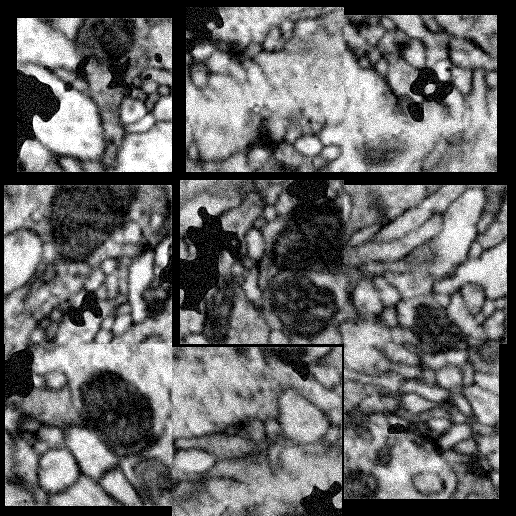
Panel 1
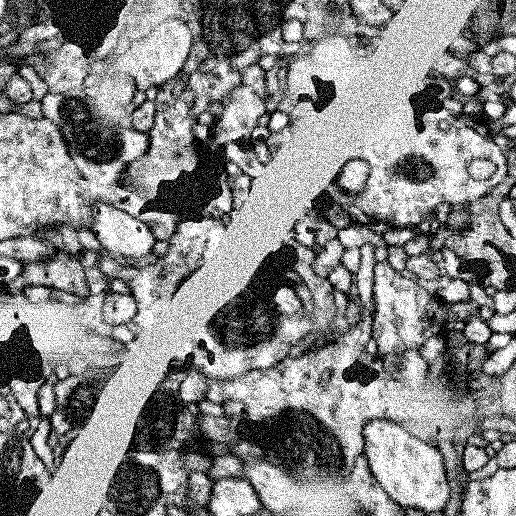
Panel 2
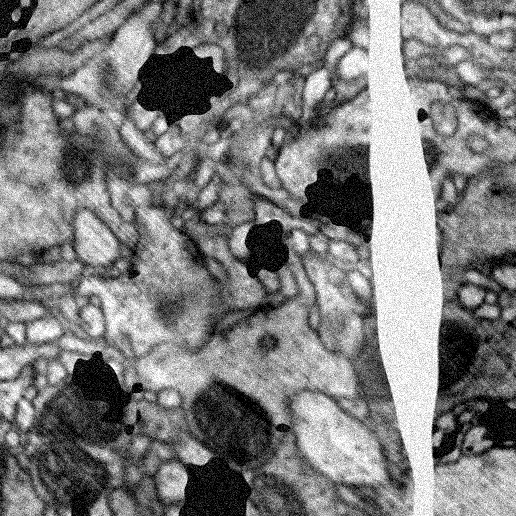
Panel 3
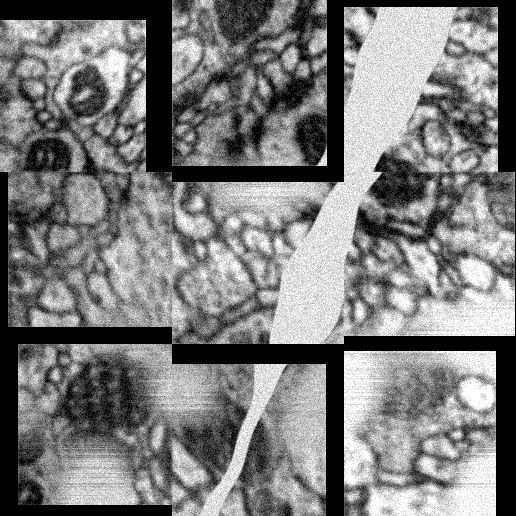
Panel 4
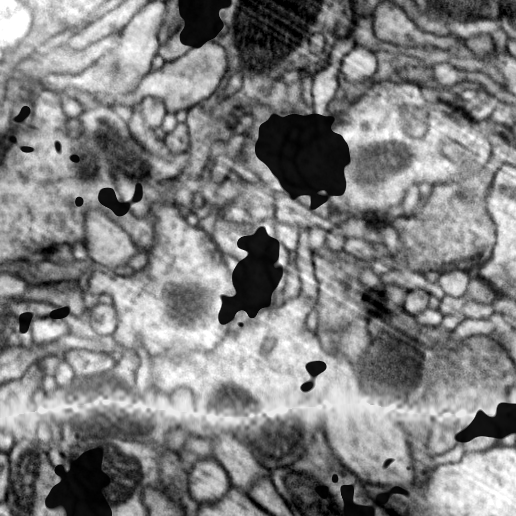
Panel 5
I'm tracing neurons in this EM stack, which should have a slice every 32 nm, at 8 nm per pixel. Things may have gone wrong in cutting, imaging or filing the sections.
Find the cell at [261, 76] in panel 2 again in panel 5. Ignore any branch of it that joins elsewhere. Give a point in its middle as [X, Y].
[278, 97]

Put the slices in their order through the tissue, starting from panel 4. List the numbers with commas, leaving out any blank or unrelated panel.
4, 3, 5, 1, 2

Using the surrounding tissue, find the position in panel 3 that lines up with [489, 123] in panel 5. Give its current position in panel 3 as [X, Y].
[515, 120]

